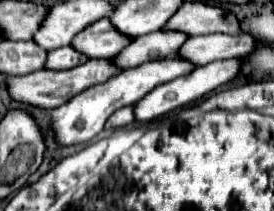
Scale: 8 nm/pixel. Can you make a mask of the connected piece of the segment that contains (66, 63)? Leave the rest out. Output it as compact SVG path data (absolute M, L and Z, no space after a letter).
M66 46L66 48L58 48L58 50L50 50L48 52L48 60L46 60L46 70L70 70L78 64L82 64L86 58L80 52L74 52L74 48Z

